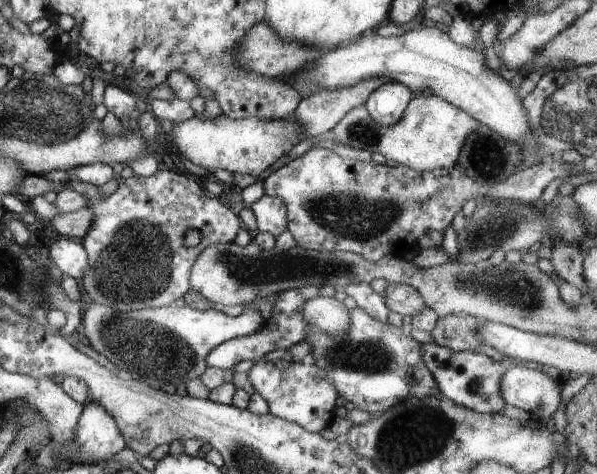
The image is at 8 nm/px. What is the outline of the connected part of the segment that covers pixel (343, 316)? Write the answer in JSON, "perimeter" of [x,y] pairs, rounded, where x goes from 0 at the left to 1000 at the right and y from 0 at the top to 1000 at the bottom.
{"perimeter":[[[529,627],[504,643],[506,671],[548,703],[575,703],[585,686],[585,652],[564,631]]]}

